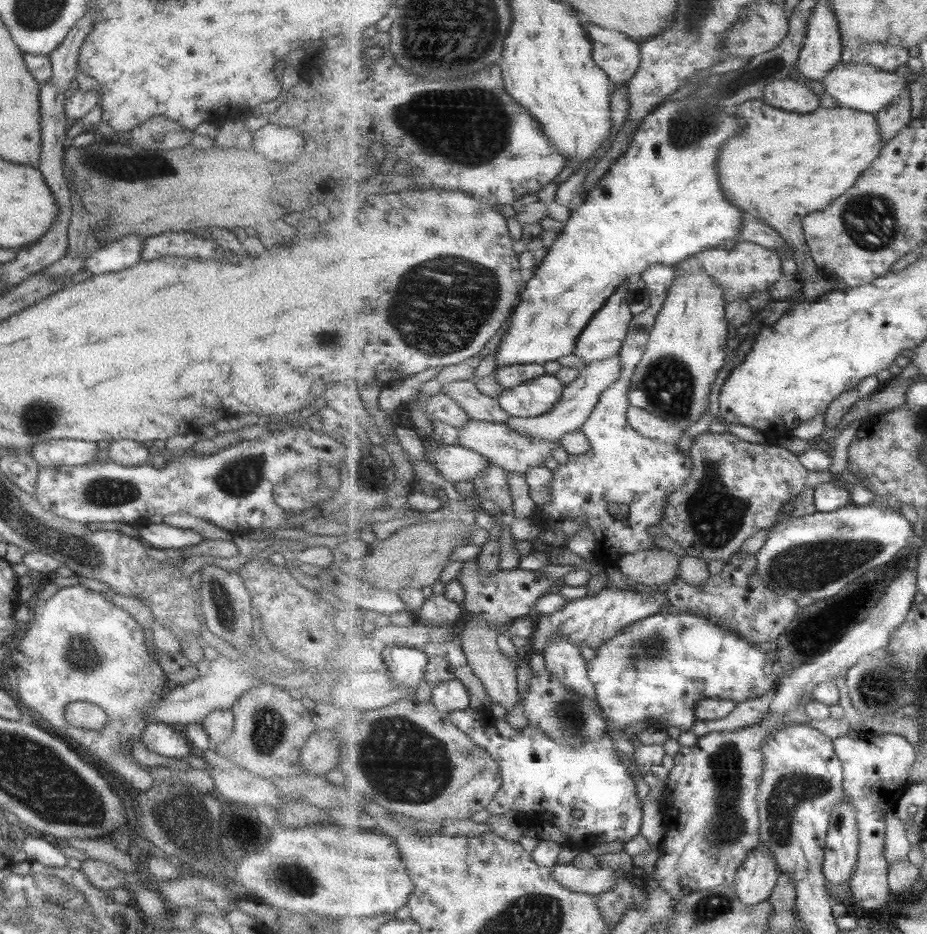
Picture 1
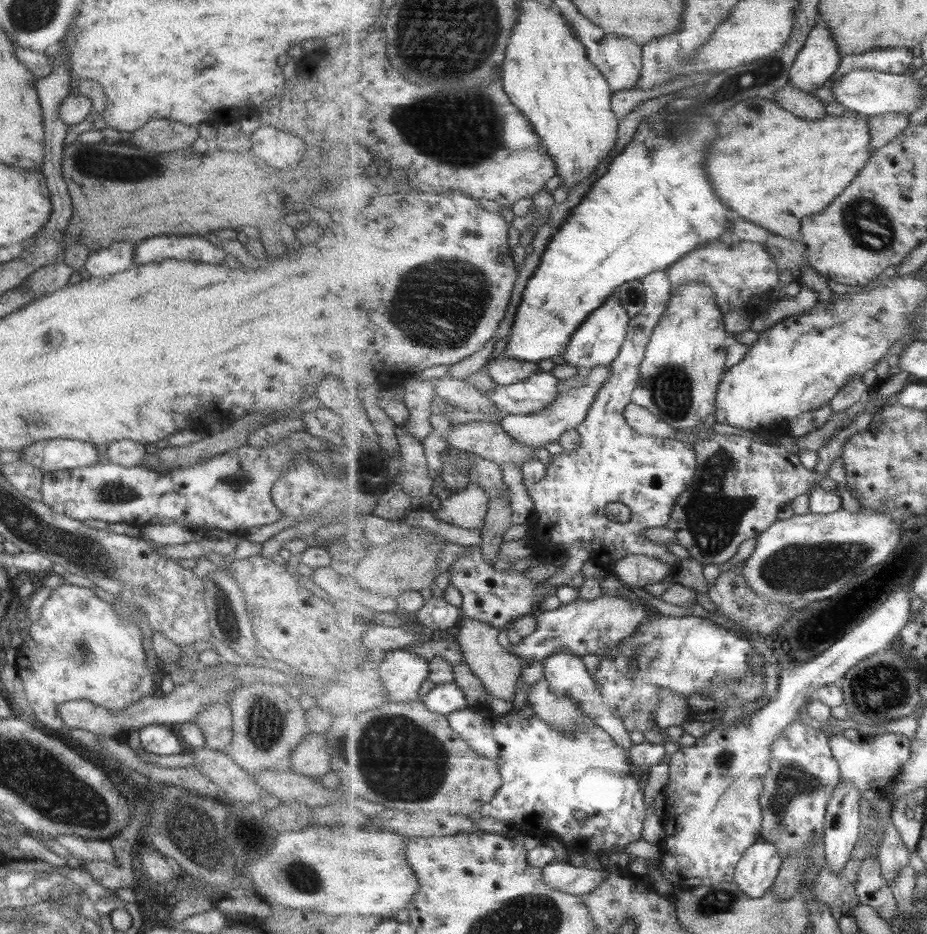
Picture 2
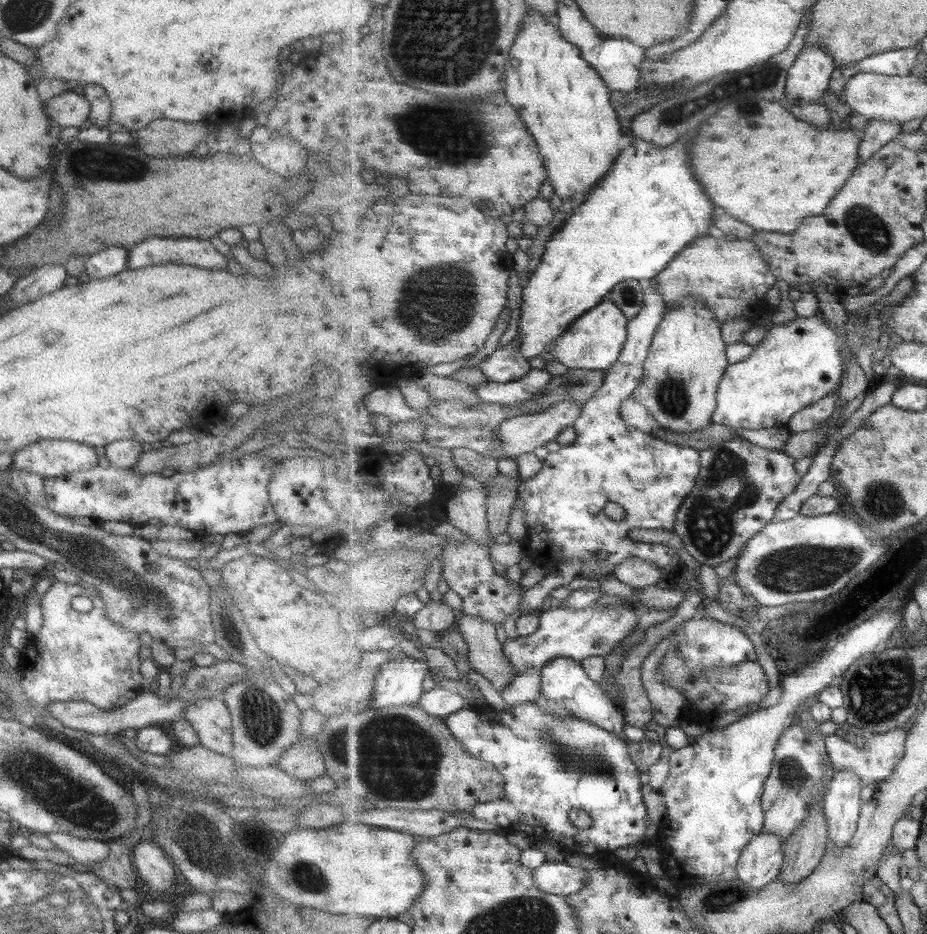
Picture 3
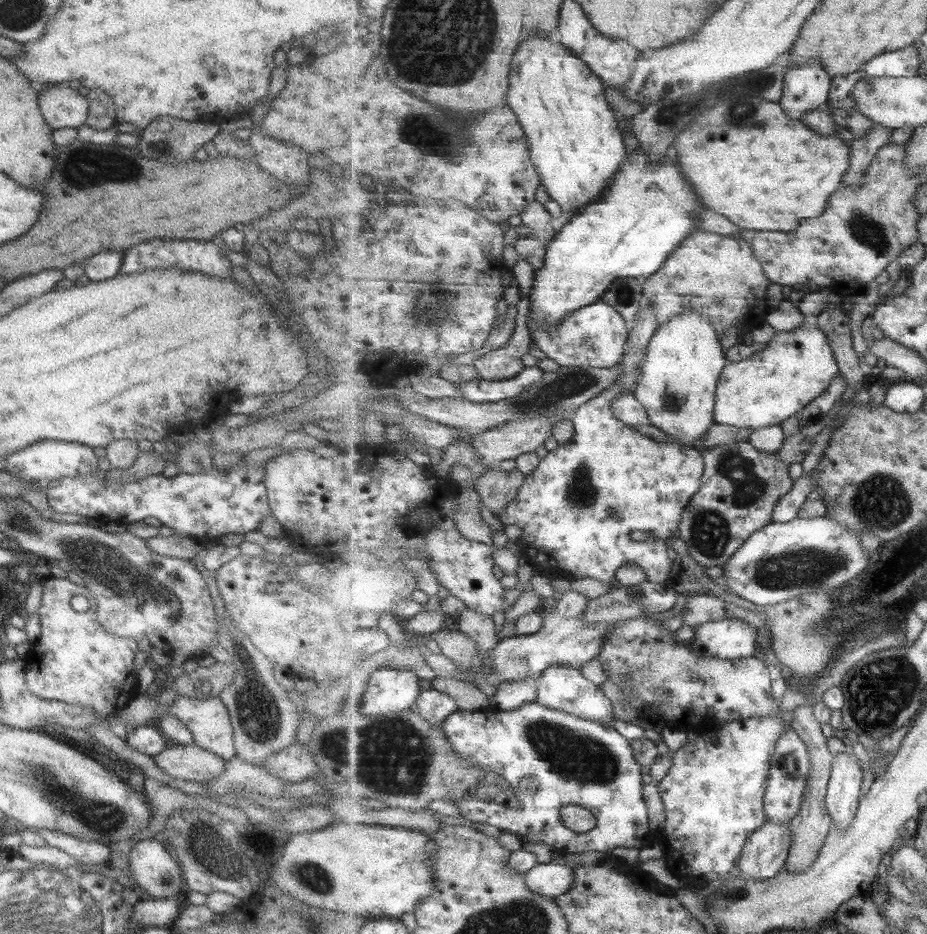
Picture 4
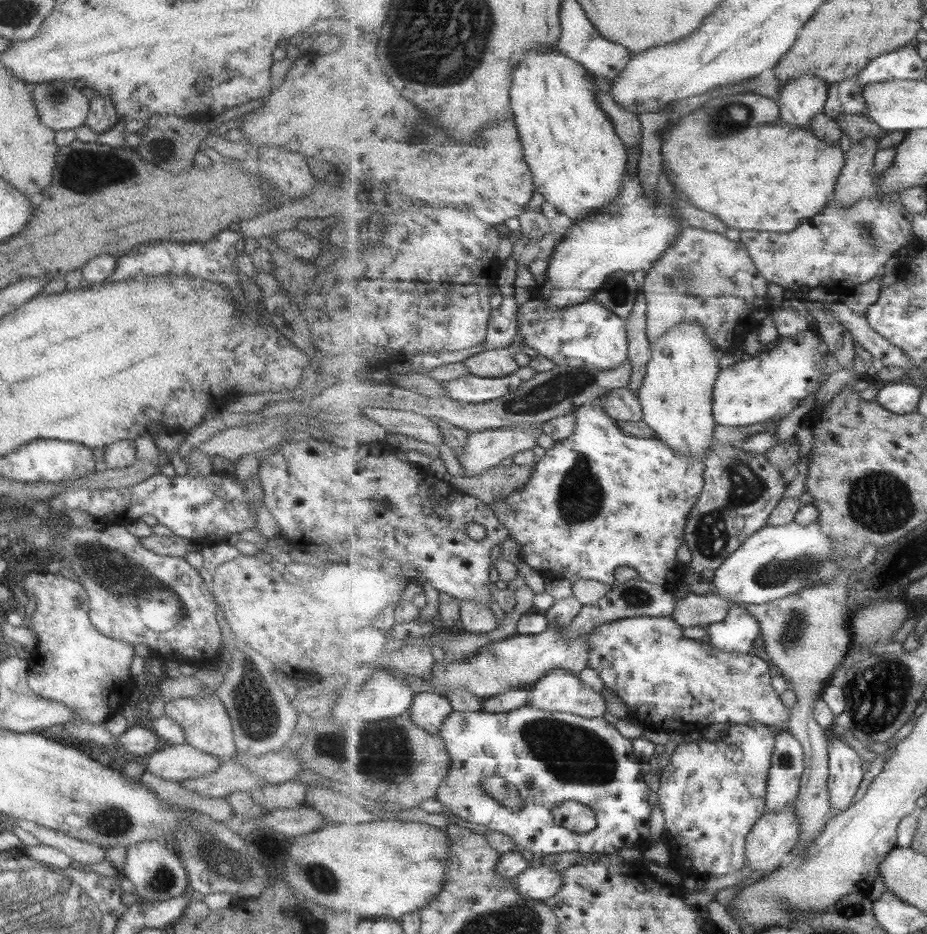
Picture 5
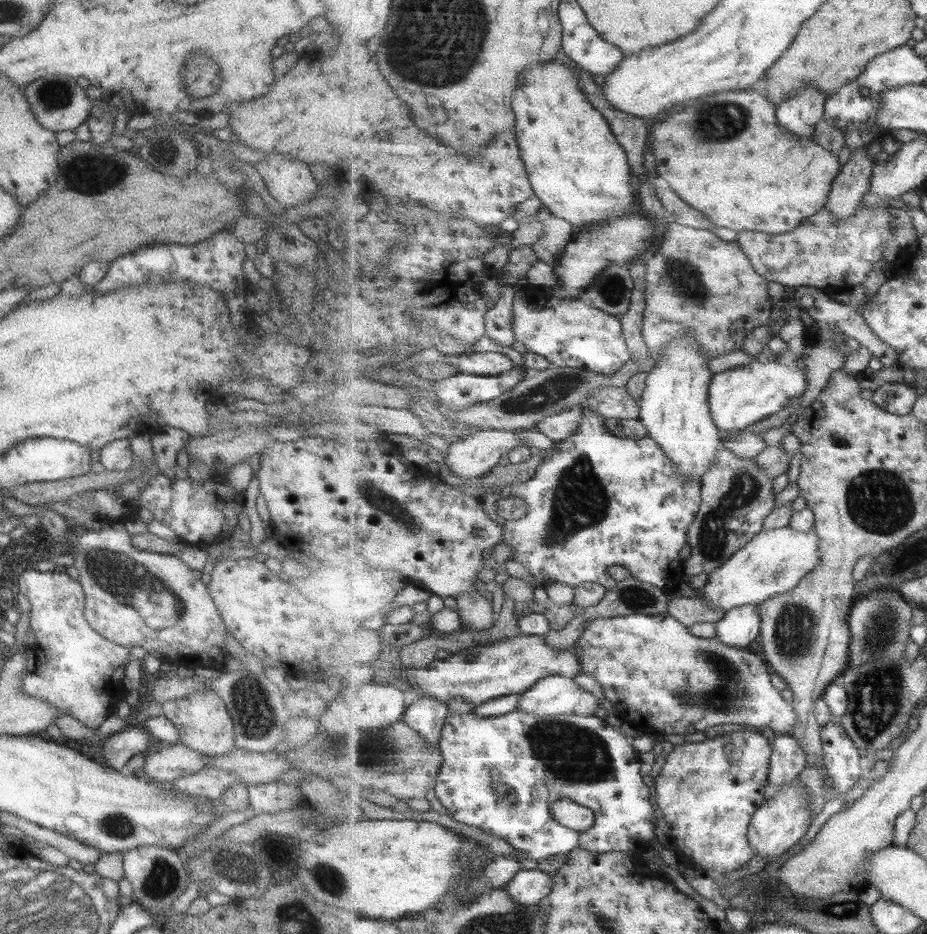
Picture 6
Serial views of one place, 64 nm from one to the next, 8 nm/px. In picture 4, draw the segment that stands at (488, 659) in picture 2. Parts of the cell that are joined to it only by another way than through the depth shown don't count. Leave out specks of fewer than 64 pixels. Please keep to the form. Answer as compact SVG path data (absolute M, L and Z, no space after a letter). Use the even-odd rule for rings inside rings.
M467 608L460 616L458 626L463 634L467 634L471 640L477 642L479 648L478 658L483 659L487 652L491 652L501 640L499 640L498 630L493 618Z

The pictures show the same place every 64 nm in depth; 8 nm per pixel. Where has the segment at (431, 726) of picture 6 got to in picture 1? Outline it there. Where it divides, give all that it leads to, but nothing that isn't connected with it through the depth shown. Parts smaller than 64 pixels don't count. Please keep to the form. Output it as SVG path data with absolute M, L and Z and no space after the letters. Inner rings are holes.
M455 678L432 686L429 702L433 702L437 708L450 714L453 711L469 709L471 694L469 694L467 686Z

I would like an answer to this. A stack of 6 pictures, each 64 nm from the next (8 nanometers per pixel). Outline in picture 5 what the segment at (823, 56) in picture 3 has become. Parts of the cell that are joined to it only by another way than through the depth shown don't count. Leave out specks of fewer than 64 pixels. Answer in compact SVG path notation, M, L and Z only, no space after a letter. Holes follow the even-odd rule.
M803 73L791 79L781 91L777 101L782 120L811 132L812 121L826 110L829 83L815 73Z

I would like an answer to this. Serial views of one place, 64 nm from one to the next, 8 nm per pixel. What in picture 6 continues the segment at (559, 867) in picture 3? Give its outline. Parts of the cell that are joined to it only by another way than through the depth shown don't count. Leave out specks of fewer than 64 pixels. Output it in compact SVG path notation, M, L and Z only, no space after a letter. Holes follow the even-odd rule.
M536 868L519 870L504 888L517 904L533 907L553 892L553 886L555 886L553 874Z

